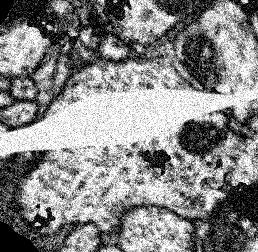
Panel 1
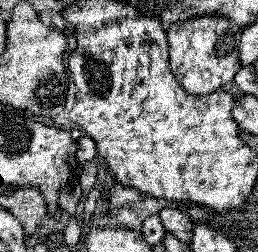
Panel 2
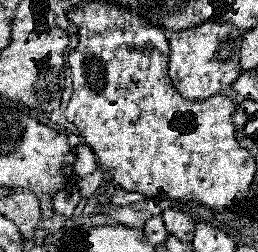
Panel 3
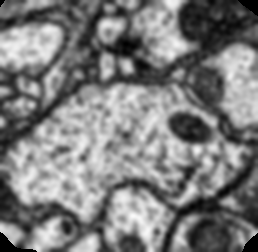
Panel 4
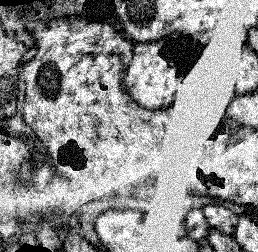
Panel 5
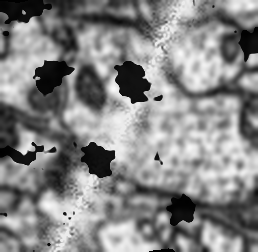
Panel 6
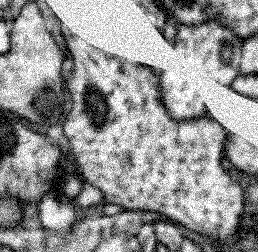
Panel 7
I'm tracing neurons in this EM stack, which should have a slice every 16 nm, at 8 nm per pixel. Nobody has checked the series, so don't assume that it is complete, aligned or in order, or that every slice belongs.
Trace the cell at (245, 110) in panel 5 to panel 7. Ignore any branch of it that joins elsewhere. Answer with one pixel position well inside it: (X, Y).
(254, 87)

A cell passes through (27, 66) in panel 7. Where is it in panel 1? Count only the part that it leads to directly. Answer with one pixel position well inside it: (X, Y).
(220, 48)

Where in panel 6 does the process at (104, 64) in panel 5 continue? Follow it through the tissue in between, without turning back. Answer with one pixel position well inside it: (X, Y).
(164, 141)

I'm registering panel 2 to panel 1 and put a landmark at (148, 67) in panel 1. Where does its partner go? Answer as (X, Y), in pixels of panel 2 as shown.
(86, 121)

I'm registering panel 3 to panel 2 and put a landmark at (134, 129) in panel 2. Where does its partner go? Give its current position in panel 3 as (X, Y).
(135, 131)

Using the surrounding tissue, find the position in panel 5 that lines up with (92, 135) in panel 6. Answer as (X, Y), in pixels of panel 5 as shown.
(53, 132)

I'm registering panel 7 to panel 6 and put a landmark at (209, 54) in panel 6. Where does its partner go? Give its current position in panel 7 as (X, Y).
(206, 57)

